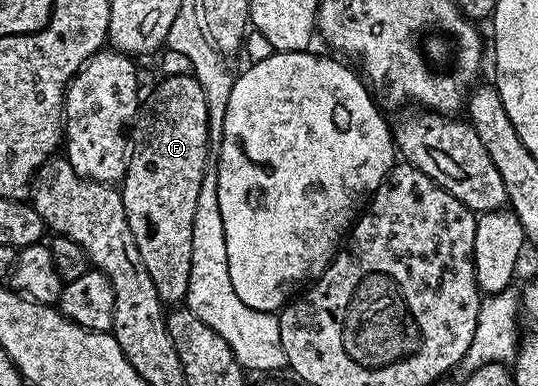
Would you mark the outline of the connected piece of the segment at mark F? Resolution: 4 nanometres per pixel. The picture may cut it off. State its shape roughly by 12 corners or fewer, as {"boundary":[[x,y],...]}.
{"boundary":[[193,73],[141,103],[120,184],[158,299],[192,276],[208,155]]}

